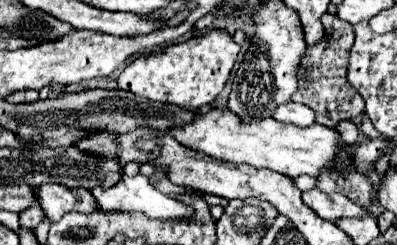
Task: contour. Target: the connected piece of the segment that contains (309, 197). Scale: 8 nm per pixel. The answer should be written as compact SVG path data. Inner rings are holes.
M318 188L306 190L302 192L304 204L308 204L318 216L322 216L324 220L338 220L338 218L352 218L352 216L366 216L364 208L360 208L358 204L352 204L348 198L344 198L342 194L324 194Z

